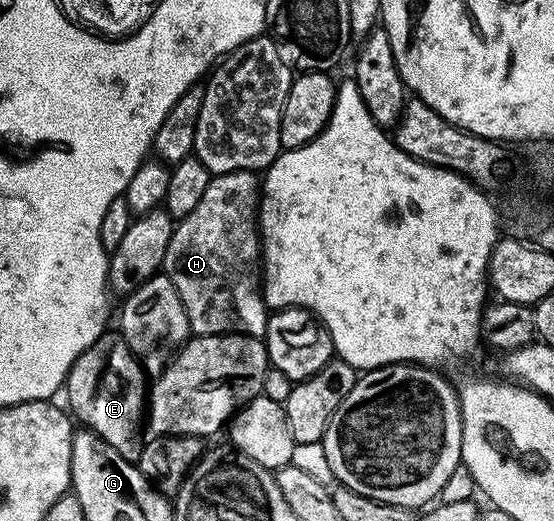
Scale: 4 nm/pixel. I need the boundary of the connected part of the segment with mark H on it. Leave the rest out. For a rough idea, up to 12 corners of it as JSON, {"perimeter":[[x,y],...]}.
{"perimeter":[[253,171],[212,175],[162,274],[191,335],[267,333]]}

